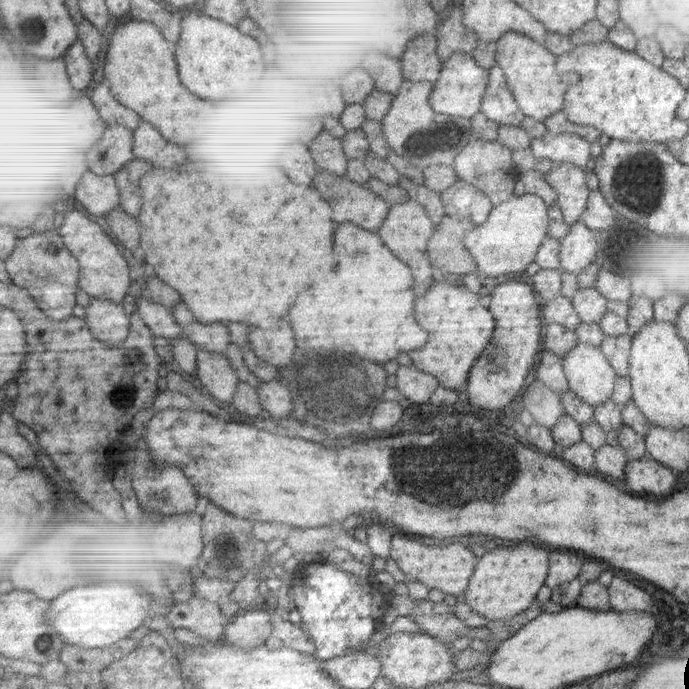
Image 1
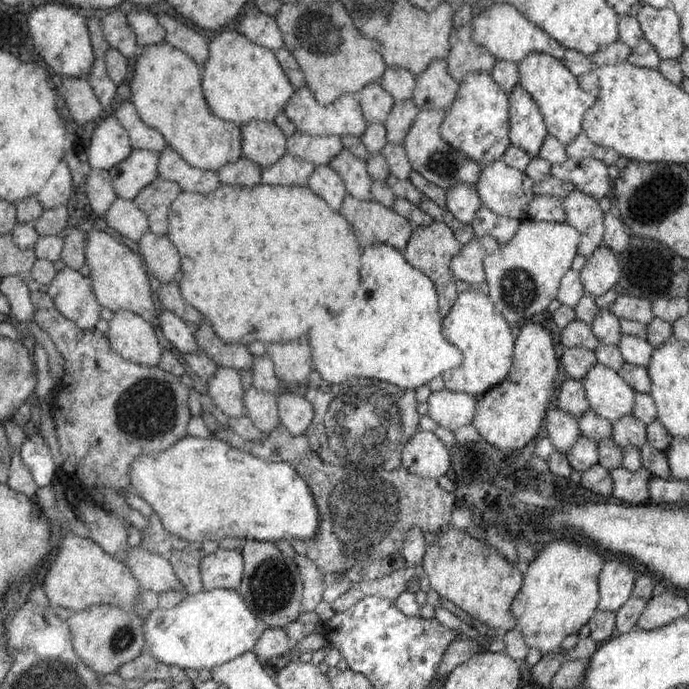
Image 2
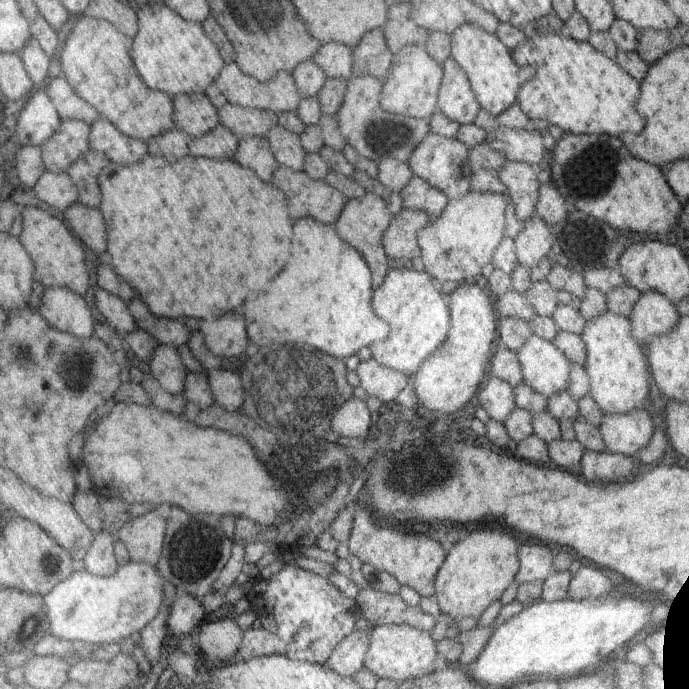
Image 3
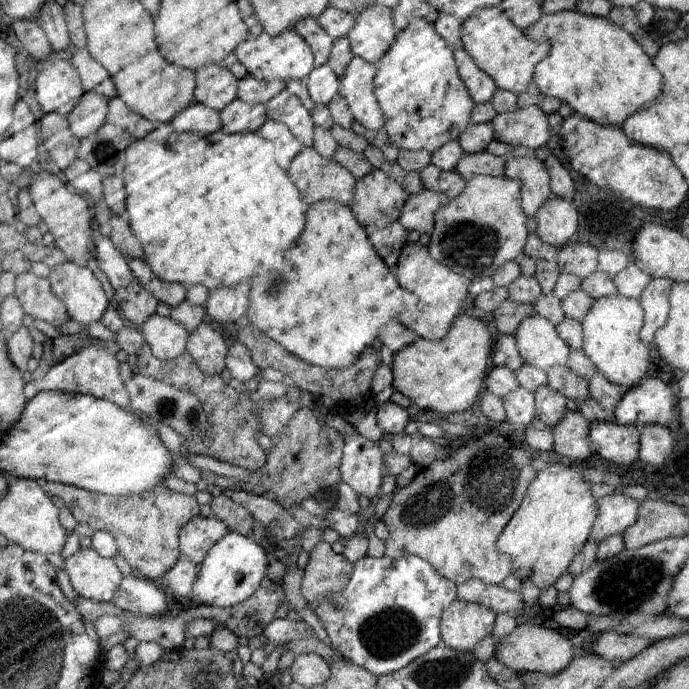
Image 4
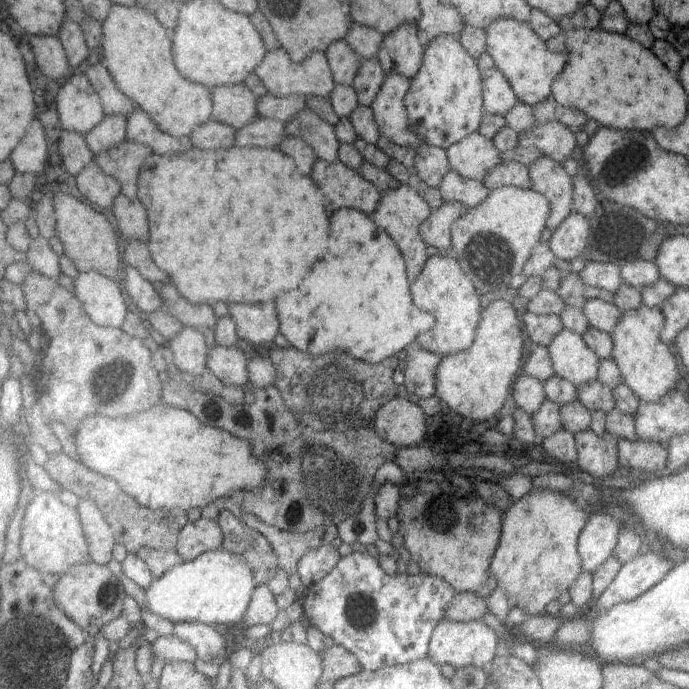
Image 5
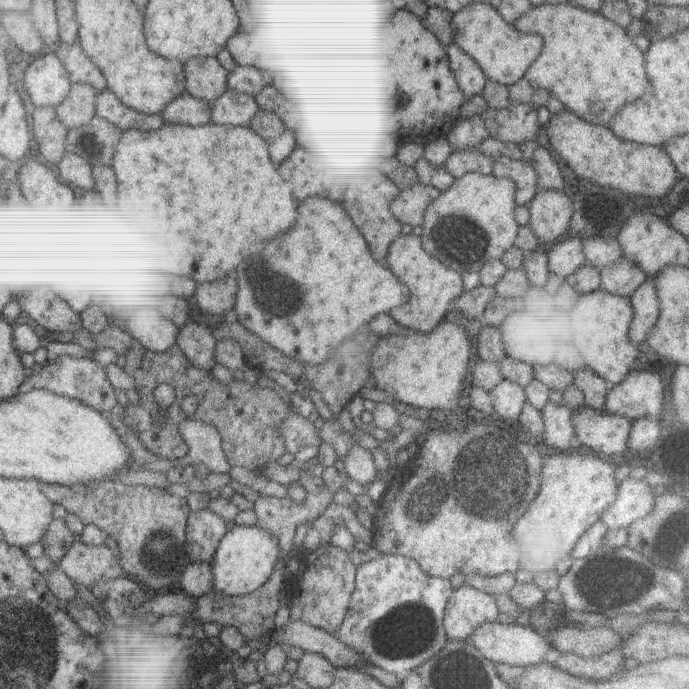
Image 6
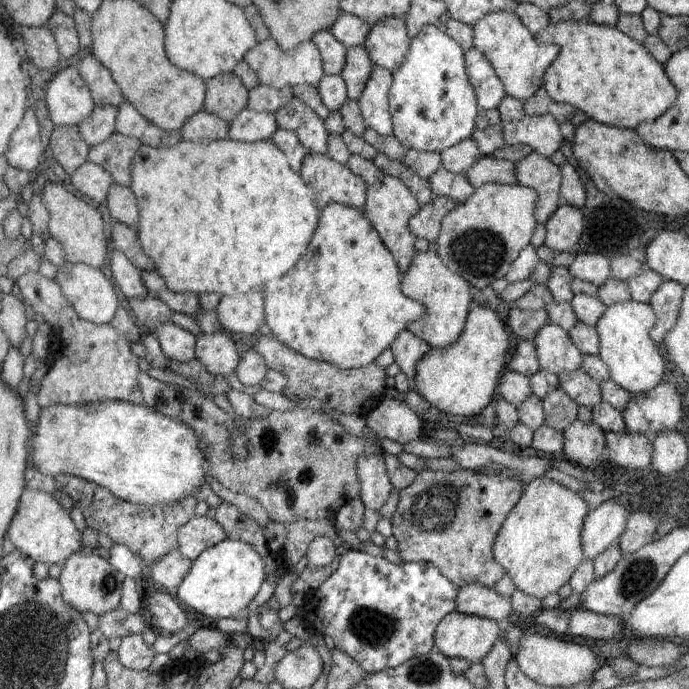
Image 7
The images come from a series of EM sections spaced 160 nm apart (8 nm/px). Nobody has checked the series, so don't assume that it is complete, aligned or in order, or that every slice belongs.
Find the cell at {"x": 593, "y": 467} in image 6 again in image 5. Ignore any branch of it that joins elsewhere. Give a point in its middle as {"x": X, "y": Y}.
{"x": 537, "y": 560}

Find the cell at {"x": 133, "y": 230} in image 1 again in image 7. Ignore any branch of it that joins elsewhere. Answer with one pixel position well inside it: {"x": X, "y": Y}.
{"x": 121, "y": 202}

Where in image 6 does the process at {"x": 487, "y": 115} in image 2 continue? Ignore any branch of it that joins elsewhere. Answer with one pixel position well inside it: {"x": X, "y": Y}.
{"x": 407, "y": 88}

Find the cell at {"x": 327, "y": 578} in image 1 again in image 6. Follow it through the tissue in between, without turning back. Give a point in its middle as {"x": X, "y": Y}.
{"x": 396, "y": 617}

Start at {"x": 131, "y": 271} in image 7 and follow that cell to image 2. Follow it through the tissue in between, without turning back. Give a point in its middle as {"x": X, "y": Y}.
{"x": 179, "y": 333}

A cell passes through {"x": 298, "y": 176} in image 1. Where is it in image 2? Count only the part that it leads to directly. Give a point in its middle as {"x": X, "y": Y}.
{"x": 326, "y": 183}

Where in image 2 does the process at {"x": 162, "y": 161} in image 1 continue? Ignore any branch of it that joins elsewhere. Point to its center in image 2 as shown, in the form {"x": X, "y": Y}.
{"x": 173, "y": 166}

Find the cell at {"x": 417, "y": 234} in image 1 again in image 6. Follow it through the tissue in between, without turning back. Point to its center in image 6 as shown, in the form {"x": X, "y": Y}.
{"x": 369, "y": 196}

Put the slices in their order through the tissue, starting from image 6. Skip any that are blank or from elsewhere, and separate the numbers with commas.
6, 4, 7, 5, 2, 3, 1

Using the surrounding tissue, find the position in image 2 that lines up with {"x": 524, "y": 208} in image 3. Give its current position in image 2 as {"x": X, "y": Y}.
{"x": 602, "y": 243}

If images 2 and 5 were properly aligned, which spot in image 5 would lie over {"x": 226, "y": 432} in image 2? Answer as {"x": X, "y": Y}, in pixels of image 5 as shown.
{"x": 205, "y": 403}

